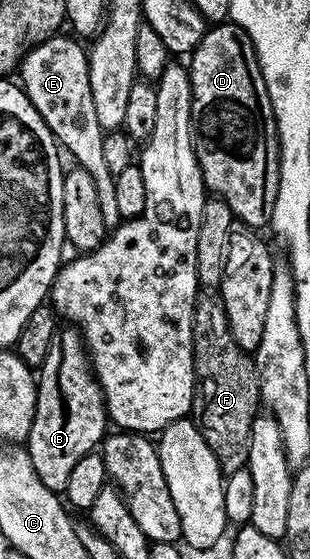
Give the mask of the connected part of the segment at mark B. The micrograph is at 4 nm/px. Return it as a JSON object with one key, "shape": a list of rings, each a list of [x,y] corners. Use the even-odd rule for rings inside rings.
{"shape":[[[58,327],[51,350],[47,350],[47,358],[39,369],[35,418],[27,441],[31,466],[35,466],[39,482],[43,482],[47,490],[64,493],[67,481],[71,479],[71,469],[79,463],[79,458],[104,441],[105,424],[105,396],[93,374],[85,341],[76,327]]]}

